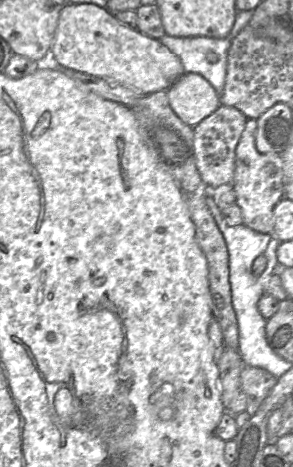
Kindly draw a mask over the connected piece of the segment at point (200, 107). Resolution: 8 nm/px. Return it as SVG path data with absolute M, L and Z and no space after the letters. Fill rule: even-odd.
M185 72L167 89L167 98L173 112L191 127L220 105L220 97L213 86L200 74L192 72Z

